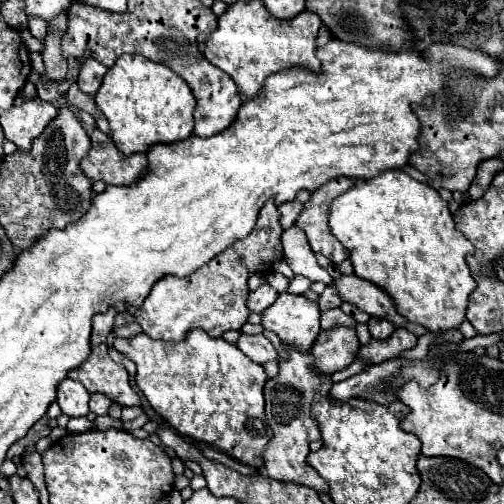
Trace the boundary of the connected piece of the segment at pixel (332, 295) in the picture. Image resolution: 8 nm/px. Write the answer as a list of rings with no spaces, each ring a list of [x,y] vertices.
[[[328,285],[324,291],[322,291],[322,295],[320,295],[320,299],[318,299],[318,305],[320,305],[320,311],[326,311],[326,309],[332,309],[332,307],[340,307],[344,301],[342,301],[342,297],[338,295],[338,291],[332,287],[332,285]]]

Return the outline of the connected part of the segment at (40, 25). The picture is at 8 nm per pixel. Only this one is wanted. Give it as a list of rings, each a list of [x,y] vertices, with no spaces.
[[[30,19],[28,21],[28,31],[40,41],[44,41],[44,37],[46,37],[46,27],[48,27],[48,23],[44,23],[42,19]]]

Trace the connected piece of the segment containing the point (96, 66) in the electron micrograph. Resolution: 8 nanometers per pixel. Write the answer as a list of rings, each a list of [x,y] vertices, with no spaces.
[[[94,57],[84,59],[84,63],[80,67],[78,81],[76,81],[78,87],[80,87],[80,91],[86,93],[86,95],[90,95],[90,97],[94,97],[96,91],[98,91],[98,87],[102,85],[102,79],[104,79],[106,71],[108,71],[108,67],[102,65],[100,61],[96,61]]]

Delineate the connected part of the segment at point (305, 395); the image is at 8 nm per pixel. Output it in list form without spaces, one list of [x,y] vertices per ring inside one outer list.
[[[282,343],[282,347],[286,351],[286,357],[278,357],[280,371],[264,385],[266,419],[274,433],[264,451],[264,467],[266,473],[274,479],[302,483],[316,489],[318,493],[328,491],[328,483],[310,465],[306,465],[306,455],[310,453],[310,443],[320,439],[320,429],[310,417],[310,405],[316,397],[328,395],[328,391],[332,389],[332,375],[320,373],[314,367],[312,351],[298,351],[296,347],[290,347],[286,343]]]

